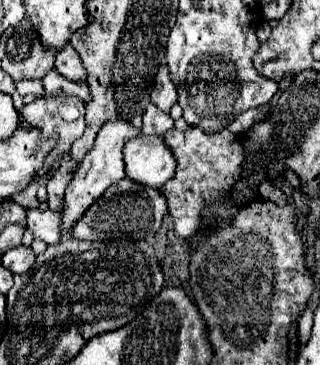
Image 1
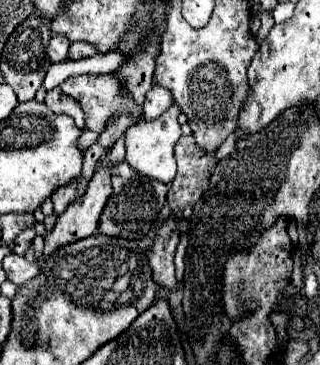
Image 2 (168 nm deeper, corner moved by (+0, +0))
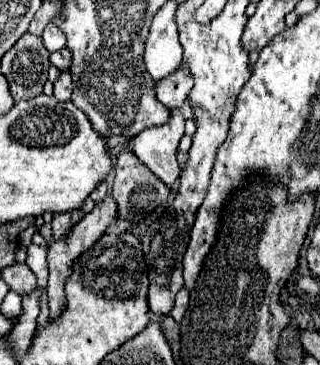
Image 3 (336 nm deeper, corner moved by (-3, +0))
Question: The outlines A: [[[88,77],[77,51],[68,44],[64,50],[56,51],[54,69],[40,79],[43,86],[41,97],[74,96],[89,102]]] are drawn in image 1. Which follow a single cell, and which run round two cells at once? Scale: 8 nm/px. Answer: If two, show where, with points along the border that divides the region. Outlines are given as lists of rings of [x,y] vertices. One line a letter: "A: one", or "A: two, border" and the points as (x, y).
A: two, border (54, 68), (70, 81), (87, 82)

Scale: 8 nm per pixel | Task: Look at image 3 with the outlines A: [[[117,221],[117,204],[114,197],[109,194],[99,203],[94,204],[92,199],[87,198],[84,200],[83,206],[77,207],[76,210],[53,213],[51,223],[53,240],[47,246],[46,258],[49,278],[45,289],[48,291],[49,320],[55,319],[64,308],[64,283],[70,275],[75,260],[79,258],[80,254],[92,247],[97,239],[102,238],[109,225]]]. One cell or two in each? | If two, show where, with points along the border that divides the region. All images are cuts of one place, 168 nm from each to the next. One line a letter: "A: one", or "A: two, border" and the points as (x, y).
A: two, border (95, 204), (66, 234), (53, 240)

